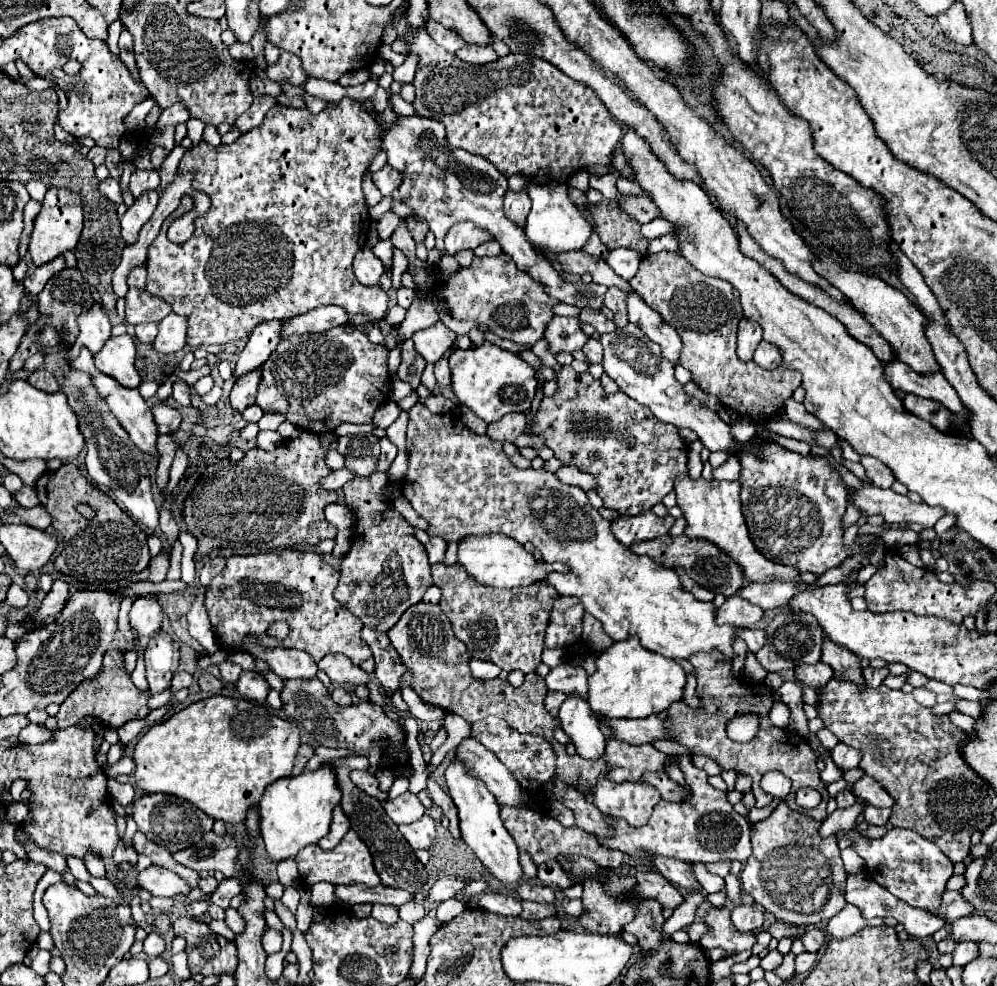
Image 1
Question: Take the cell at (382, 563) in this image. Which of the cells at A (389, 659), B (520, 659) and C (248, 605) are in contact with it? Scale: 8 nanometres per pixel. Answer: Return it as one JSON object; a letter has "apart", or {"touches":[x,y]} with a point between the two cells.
{"A":{"touches":[374,629]},"B":{"touches":[431,575]},"C":{"touches":[342,605]}}

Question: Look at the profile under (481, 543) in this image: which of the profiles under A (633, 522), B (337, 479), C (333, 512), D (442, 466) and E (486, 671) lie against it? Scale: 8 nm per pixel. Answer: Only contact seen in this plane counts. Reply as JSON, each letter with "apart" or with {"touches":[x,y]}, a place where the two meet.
{"A":"apart","B":"apart","C":"apart","D":{"touches":[493,534]},"E":"apart"}

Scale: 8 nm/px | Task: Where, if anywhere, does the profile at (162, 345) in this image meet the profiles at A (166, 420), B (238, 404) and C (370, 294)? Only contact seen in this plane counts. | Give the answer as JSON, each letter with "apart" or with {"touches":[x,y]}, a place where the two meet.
{"A":"apart","B":"apart","C":{"touches":[186,322]}}

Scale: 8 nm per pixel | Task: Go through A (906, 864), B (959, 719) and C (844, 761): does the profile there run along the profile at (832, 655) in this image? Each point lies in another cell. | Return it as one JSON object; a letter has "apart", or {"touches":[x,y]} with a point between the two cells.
{"A":"apart","B":"apart","C":"apart"}

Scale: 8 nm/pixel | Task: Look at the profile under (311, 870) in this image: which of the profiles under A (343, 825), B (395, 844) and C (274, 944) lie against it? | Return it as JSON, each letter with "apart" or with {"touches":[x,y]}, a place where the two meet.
{"A":{"touches":[332,847]},"B":{"touches":[369,853]},"C":"apart"}

